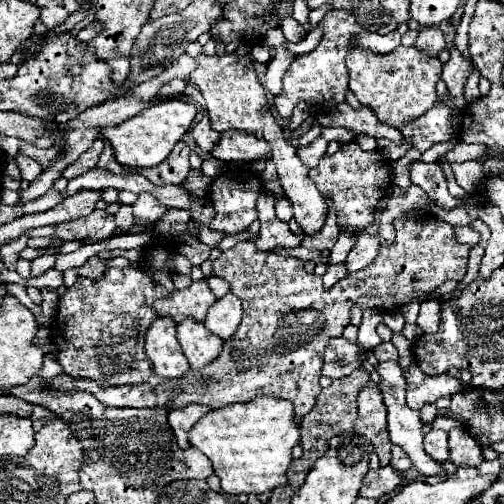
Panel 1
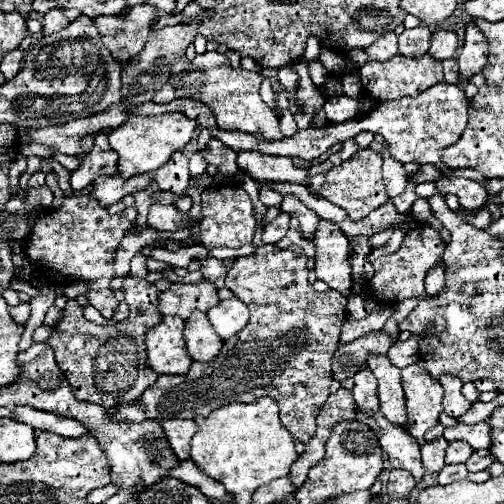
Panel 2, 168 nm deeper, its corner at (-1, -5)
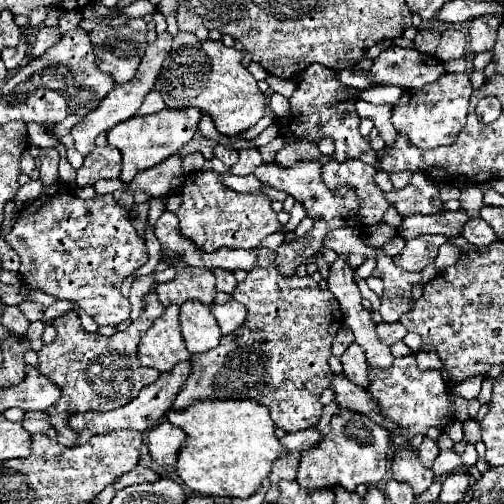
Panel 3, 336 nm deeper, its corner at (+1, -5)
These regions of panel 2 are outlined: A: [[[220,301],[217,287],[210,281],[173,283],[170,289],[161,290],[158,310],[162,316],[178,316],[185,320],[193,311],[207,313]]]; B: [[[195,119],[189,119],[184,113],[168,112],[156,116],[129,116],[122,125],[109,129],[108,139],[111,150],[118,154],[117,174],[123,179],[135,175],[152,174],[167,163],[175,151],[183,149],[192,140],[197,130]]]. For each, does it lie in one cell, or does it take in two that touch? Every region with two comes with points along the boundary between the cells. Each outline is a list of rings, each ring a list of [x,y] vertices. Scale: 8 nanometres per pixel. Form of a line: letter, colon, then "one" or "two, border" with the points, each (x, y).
A: one
B: one

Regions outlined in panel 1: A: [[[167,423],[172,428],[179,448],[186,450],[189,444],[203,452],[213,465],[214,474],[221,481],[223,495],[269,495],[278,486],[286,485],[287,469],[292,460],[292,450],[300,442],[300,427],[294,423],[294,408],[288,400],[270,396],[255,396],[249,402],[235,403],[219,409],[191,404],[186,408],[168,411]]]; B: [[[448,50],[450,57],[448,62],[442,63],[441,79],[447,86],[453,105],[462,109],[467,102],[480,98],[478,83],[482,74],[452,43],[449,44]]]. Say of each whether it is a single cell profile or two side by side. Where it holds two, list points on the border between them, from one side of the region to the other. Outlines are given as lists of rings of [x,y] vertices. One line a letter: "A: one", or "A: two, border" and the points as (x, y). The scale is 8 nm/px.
A: two, border (211, 408), (187, 432), (187, 441), (189, 443)
B: two, border (474, 67), (462, 87), (462, 95), (466, 102)

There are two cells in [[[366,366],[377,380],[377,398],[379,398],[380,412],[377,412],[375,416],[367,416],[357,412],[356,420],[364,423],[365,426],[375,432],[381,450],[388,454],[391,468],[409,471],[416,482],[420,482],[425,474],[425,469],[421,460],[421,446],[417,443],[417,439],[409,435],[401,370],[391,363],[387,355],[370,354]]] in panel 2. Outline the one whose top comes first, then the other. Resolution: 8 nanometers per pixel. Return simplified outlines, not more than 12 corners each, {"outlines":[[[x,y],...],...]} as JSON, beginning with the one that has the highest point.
{"outlines":[[[370,354],[380,412],[409,432],[401,370]],[[377,412],[356,420],[375,432],[391,468],[425,474],[421,446],[405,428]]]}

